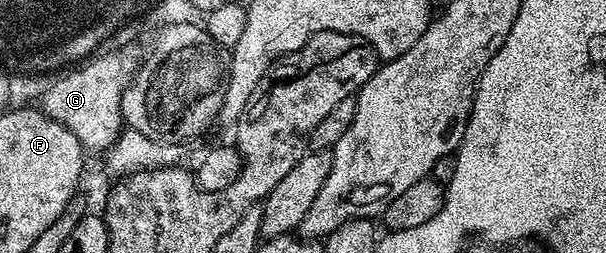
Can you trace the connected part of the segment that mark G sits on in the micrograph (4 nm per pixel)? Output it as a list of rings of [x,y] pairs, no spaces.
[[[111,50],[100,58],[92,57],[78,68],[68,69],[48,85],[41,99],[41,109],[53,121],[69,128],[83,146],[84,151],[102,150],[107,152],[118,139],[125,123],[121,112],[121,96],[135,77],[137,58],[127,50]]]

